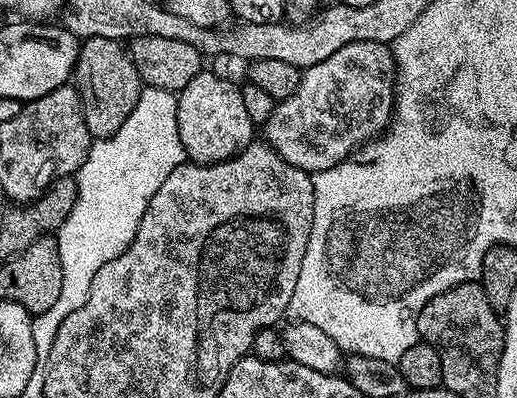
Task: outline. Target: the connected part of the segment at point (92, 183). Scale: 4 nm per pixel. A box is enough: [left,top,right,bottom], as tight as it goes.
[57,88,169,313]

